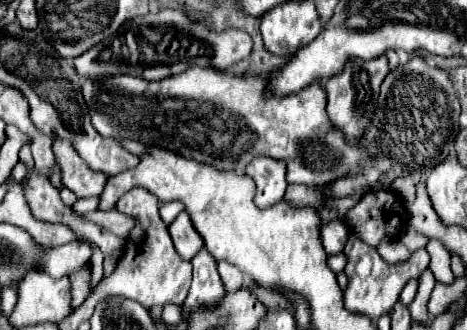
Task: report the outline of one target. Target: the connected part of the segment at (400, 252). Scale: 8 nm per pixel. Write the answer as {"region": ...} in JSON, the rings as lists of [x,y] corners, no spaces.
{"region":[[[384,238],[384,240],[380,242],[380,246],[378,246],[378,254],[380,254],[386,262],[390,262],[390,264],[404,262],[404,260],[410,258],[410,252],[408,252],[398,240],[394,240],[394,238]]]}

